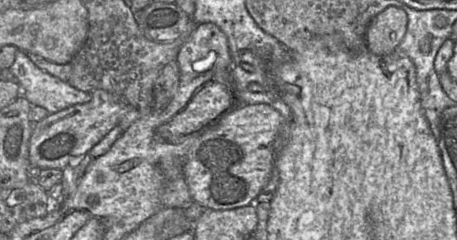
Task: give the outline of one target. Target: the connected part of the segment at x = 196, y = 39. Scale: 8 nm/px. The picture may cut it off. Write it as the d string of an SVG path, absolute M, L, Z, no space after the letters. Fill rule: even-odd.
M214 23L196 24L179 51L177 63L182 83L188 83L211 69L231 70L227 36Z

